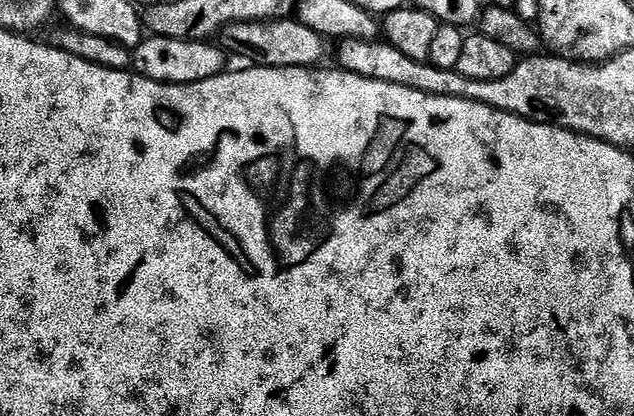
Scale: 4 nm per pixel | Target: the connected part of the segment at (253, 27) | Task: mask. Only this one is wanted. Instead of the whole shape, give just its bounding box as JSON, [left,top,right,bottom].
[222,18,325,69]

